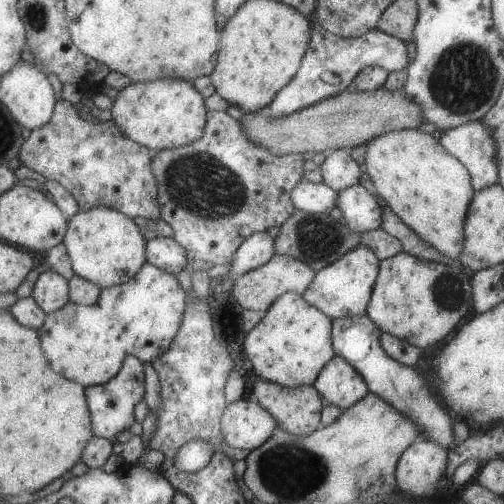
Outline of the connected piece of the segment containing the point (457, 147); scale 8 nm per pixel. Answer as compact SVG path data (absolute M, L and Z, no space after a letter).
M480 121L448 129L439 141L467 168L475 191L499 184L495 142Z

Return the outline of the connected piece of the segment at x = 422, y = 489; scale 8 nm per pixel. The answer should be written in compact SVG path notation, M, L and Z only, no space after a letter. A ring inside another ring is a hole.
M428 439L412 443L397 464L398 490L413 500L433 499L445 477L447 451Z

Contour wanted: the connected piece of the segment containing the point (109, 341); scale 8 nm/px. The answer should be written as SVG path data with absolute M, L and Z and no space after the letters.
M69 300L60 310L47 314L40 340L52 370L85 388L106 384L119 373L125 356L134 355L126 354L122 340L118 340L120 334L124 336L126 332L112 330L112 324L114 322L100 312L97 304L79 305Z

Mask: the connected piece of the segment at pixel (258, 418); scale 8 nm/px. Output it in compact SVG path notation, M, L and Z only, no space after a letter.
M254 399L228 402L221 418L223 440L250 451L262 446L276 427L275 418Z

